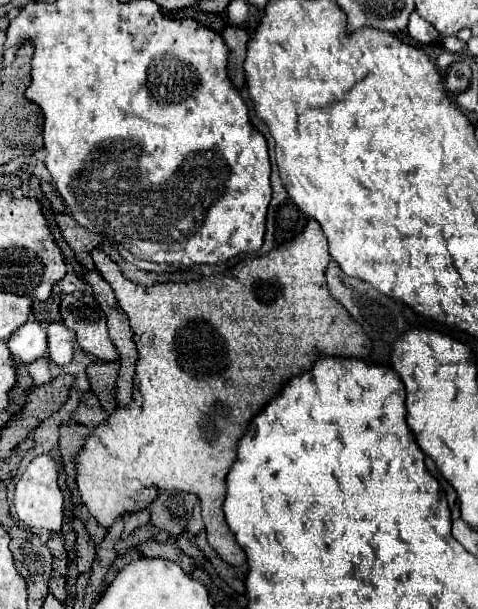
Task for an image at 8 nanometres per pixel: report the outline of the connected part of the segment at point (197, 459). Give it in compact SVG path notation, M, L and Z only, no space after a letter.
M309 219L298 236L292 240L282 244L280 248L276 248L274 252L262 256L262 258L248 258L238 262L234 268L230 268L226 274L214 274L208 278L200 278L194 282L164 282L164 284L152 284L152 286L140 286L134 284L130 280L126 280L118 268L116 262L112 262L102 250L94 248L92 250L92 260L96 270L102 274L102 278L112 286L114 296L118 300L118 306L128 314L130 320L130 328L134 332L134 344L138 348L138 360L136 360L136 374L134 374L134 394L132 394L132 402L128 402L126 406L118 406L106 422L102 422L100 426L96 426L92 430L90 436L86 436L84 446L80 450L80 454L76 456L76 484L78 484L78 492L82 496L82 502L86 504L88 512L98 520L100 526L108 528L112 526L112 522L120 516L120 514L130 514L136 512L140 508L144 508L144 488L162 488L162 490L184 490L184 492L194 492L200 498L200 508L202 508L202 516L204 516L204 526L206 526L206 538L208 544L218 552L218 556L230 564L230 566L242 566L244 564L244 550L236 544L234 536L228 530L228 524L224 520L224 512L222 512L222 502L226 496L226 474L230 470L230 466L236 460L236 444L240 440L240 436L246 432L250 420L262 410L262 406L274 398L274 394L280 392L280 388L284 386L284 382L288 382L288 378L308 370L308 366L312 366L314 360L324 358L324 356L354 356L354 358L366 358L370 354L370 338L364 334L364 330L352 320L352 316L330 296L328 286L326 286L326 278L324 278L324 270L330 262L330 254L328 254L328 240L320 228L320 224L316 220Z

